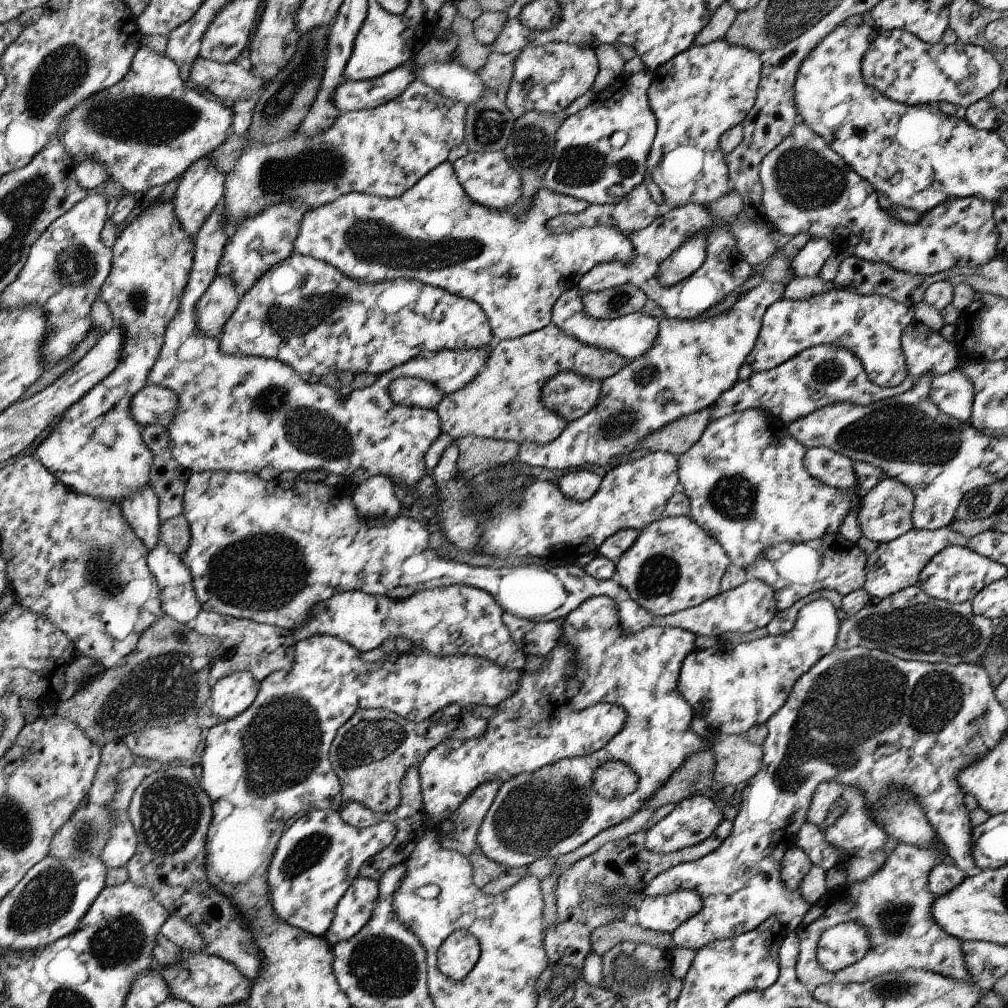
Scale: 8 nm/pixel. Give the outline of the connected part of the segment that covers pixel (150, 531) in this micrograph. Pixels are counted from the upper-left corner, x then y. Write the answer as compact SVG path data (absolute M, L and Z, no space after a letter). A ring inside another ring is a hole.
M151 488L143 489L134 497L124 499L121 508L135 535L146 545L149 552L160 542L161 520L159 500Z

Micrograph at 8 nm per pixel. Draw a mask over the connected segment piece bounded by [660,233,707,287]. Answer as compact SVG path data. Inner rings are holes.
M707 233L696 235L682 244L675 254L664 259L660 268L660 282L665 286L676 284L703 266L707 256Z

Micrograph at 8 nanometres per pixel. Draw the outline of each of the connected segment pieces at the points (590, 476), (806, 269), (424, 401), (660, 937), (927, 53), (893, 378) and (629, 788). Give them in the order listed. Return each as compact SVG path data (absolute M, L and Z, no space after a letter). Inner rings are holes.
M590 470L568 472L557 481L563 495L570 500L583 503L597 494L603 478Z
M810 239L806 246L790 261L794 277L813 277L835 248L826 239Z
M400 377L392 384L391 396L401 405L436 410L437 404L442 402L446 395L428 381Z
M615 921L592 929L589 941L592 950L600 956L626 941L652 944L663 951L668 958L675 948L671 933L655 933L653 930L642 928L637 923L630 924L626 921Z
M902 29L882 30L879 33L861 60L861 72L869 85L877 88L889 99L907 105L926 103L930 105L944 100L944 102L952 102L954 106L967 108L977 100L986 99L998 88L1002 80L1000 57L994 51L984 50L980 46L965 45L958 41L951 45L946 45L942 41L930 44Z
M831 288L823 295L813 296L807 301L780 299L771 304L764 313L758 340L748 355L747 363L753 372L767 371L780 366L783 362L798 356L807 348L821 344L840 345L853 352L863 364L869 379L882 388L898 386L907 377L907 366L901 347L901 334L914 320L914 308L909 309L902 303L878 294L859 295L844 289Z
M608 761L592 775L594 789L607 799L631 795L639 786L639 776L625 762Z

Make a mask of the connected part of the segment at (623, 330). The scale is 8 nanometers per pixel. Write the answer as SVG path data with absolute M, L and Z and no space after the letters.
M579 287L571 288L560 296L554 306L554 313L551 315L551 322L558 328L563 329L568 336L576 337L581 343L609 351L620 353L620 356L627 357L629 361L638 358L650 350L659 334L659 319L638 311L615 319L597 319L591 317L584 310L583 294Z

